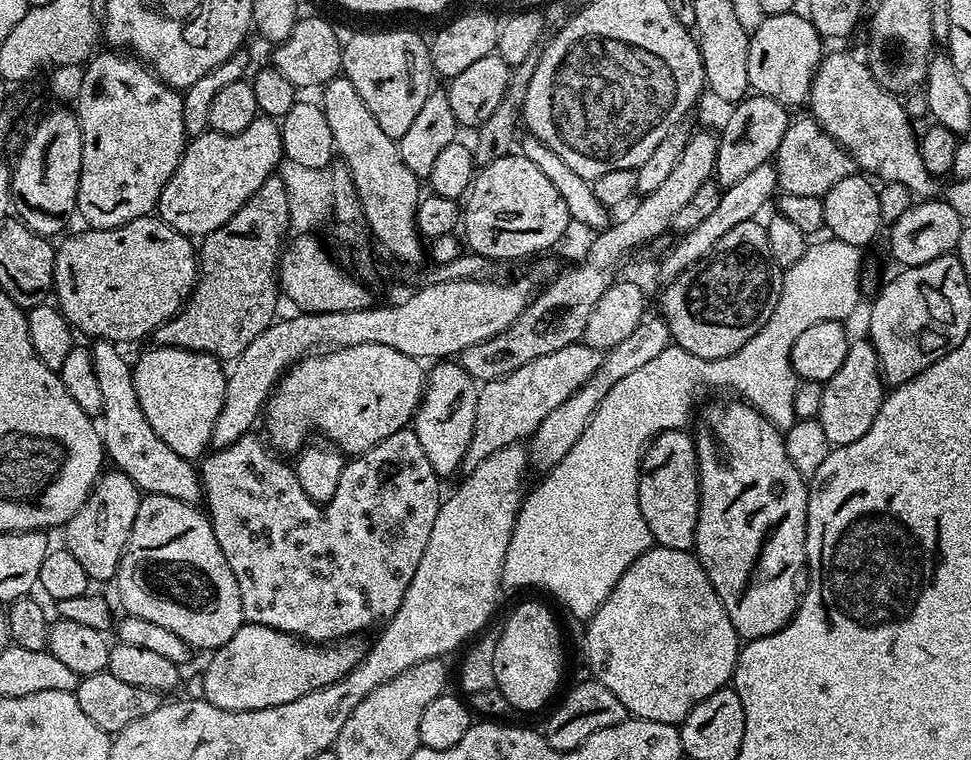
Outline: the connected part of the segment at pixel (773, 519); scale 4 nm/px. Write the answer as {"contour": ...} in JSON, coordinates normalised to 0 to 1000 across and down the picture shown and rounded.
{"contour":[[[750,524],[754,526],[737,526],[734,532],[729,532],[725,538],[720,538],[719,553],[721,547],[721,559],[718,561],[717,568],[715,567],[715,578],[717,582],[717,607],[719,608],[719,618],[725,616],[725,611],[746,611],[746,616],[742,616],[742,626],[733,626],[733,632],[725,632],[721,636],[721,658],[720,658],[720,676],[719,687],[716,692],[716,713],[714,716],[715,726],[718,737],[724,745],[725,754],[731,761],[732,768],[736,774],[736,779],[739,782],[742,791],[745,792],[746,801],[752,808],[752,816],[756,820],[756,826],[759,833],[763,837],[765,843],[780,842],[783,838],[791,838],[795,833],[799,833],[801,829],[805,828],[816,816],[817,808],[820,801],[823,800],[824,787],[827,783],[829,771],[831,768],[831,751],[829,745],[831,743],[831,732],[829,729],[829,711],[830,711],[830,684],[832,682],[832,637],[830,628],[819,616],[818,608],[815,607],[811,597],[811,587],[808,584],[808,575],[805,572],[804,564],[798,563],[795,557],[789,551],[780,537],[775,537],[773,532],[769,529],[763,529],[758,524]]]}

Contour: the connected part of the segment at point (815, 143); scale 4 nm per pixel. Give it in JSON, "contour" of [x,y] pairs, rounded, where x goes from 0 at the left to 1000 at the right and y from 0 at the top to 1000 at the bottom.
{"contour":[[[828,150],[825,158],[817,157],[809,176],[805,176],[805,192],[801,192],[797,207],[799,218],[799,241],[804,254],[834,255],[849,259],[867,234],[878,230],[877,205],[835,151]]]}

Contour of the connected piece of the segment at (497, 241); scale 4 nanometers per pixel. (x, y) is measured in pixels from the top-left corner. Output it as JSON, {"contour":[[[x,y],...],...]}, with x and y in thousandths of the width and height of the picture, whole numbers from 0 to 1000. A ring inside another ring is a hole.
{"contour":[[[524,203],[497,217],[489,228],[486,246],[476,268],[477,314],[487,333],[496,336],[506,345],[552,337],[555,332],[571,325],[580,313],[585,297],[587,297],[587,288],[583,267],[580,266],[575,250],[571,247],[571,241],[566,239],[562,229],[558,229],[553,218],[550,218],[546,208],[537,203]]]}

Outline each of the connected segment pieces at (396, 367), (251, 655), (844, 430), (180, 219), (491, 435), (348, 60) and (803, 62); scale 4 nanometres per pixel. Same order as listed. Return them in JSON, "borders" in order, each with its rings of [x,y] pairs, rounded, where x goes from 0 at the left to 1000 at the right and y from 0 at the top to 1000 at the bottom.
{"borders":[[[[373,453],[343,458],[337,466],[318,466],[306,474],[290,499],[280,512],[275,530],[270,538],[270,563],[276,567],[274,579],[285,596],[308,596],[318,583],[317,572],[330,567],[339,586],[350,591],[359,601],[389,587],[398,576],[417,567],[423,559],[433,525],[437,522],[439,484],[427,468],[414,466],[414,461],[406,461],[406,455],[392,453]]],[[[254,818],[247,822],[247,826],[229,851],[217,859],[218,870],[210,884],[209,920],[214,921],[220,929],[238,937],[261,937],[262,934],[274,934],[285,932],[295,924],[303,924],[303,918],[311,918],[329,905],[335,905],[346,900],[375,863],[376,849],[370,847],[370,841],[355,839],[341,845],[318,845],[309,841],[308,837],[300,837],[297,832],[282,829],[278,824],[266,824]]],[[[878,446],[873,454],[871,476],[863,482],[859,497],[848,501],[847,534],[842,549],[853,583],[857,587],[884,582],[892,566],[896,566],[896,555],[904,545],[912,520],[912,507],[906,488],[906,472],[900,461],[897,447]]],[[[265,155],[245,176],[229,176],[217,171],[206,179],[199,179],[193,186],[189,201],[185,204],[179,229],[175,229],[175,239],[165,257],[163,283],[178,303],[186,305],[195,313],[209,313],[225,303],[229,292],[237,292],[241,282],[245,282],[248,271],[288,221],[290,196],[288,192],[288,166],[283,157]]],[[[594,450],[579,455],[579,461],[571,466],[558,466],[558,471],[550,471],[550,476],[533,482],[533,487],[517,497],[502,501],[492,518],[488,571],[484,576],[477,614],[482,618],[491,616],[505,603],[505,597],[526,584],[543,580],[566,539],[579,534],[587,518],[595,514],[613,492],[619,472],[619,459]]],[[[367,42],[353,54],[352,67],[352,99],[365,108],[365,118],[377,134],[377,145],[393,166],[393,176],[402,176],[404,184],[411,187],[414,176],[422,171],[426,155],[430,155],[435,134],[447,118],[439,53],[428,42]]],[[[817,13],[809,18],[787,21],[784,32],[773,38],[770,49],[772,78],[768,83],[772,91],[771,117],[797,129],[808,139],[827,138],[831,133],[840,89],[851,68],[842,39],[838,39],[831,20],[824,17],[823,21],[822,17]]]]}

